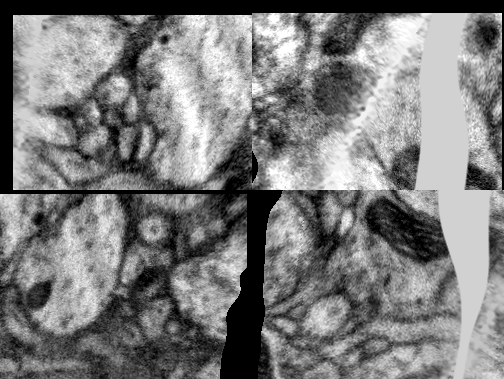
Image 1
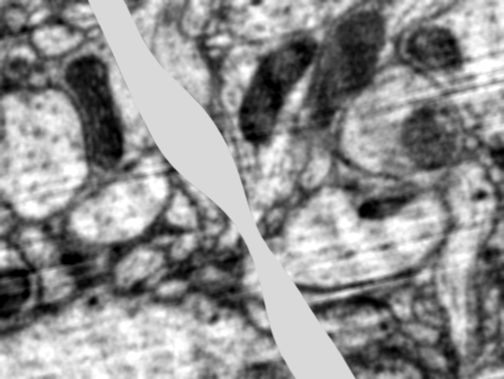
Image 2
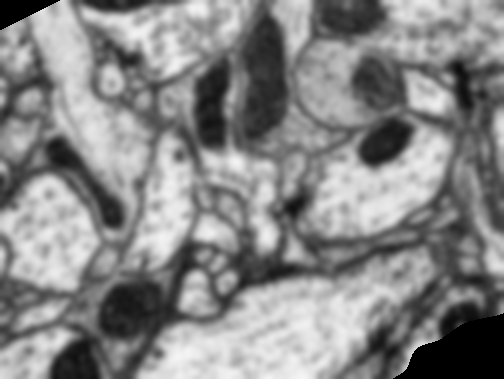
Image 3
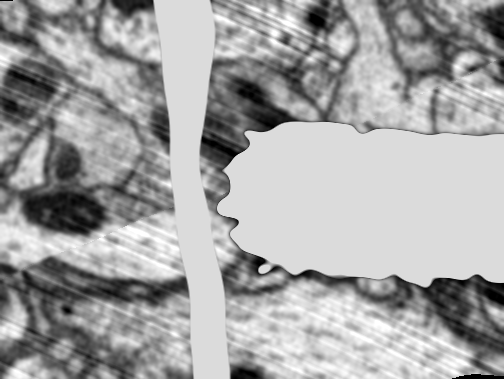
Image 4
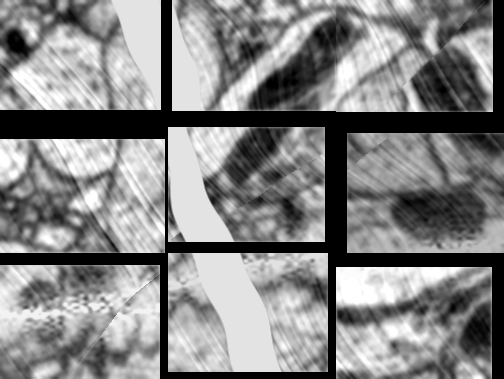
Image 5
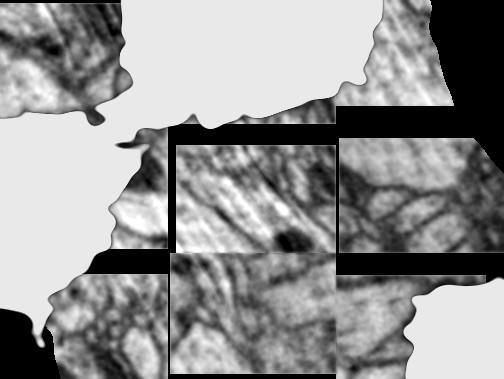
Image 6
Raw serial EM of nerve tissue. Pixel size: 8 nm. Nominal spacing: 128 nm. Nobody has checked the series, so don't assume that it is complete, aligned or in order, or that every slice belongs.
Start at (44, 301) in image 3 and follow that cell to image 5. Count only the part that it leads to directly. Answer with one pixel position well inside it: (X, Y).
(53, 234)

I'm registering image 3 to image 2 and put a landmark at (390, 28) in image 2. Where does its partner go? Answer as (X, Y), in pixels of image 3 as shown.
(288, 13)

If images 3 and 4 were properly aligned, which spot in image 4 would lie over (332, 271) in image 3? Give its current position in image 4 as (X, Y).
(264, 291)

